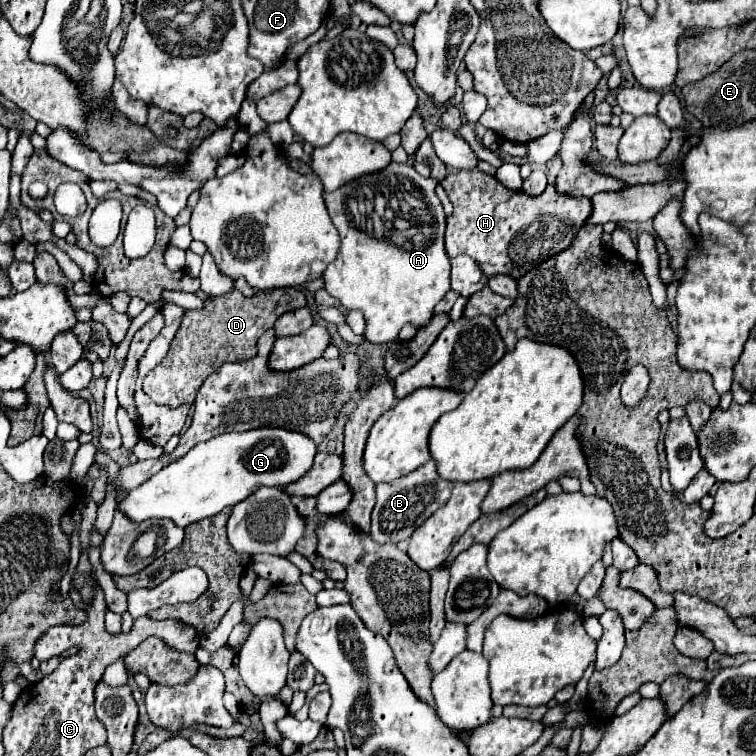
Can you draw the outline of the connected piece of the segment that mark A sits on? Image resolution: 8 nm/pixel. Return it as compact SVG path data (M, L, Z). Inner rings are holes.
M390 162L386 168L378 172L364 174L362 178L346 182L344 186L340 186L340 190L324 192L328 214L340 234L340 252L322 274L324 288L330 296L338 298L346 310L360 310L364 314L366 318L364 340L372 344L396 340L400 328L408 322L412 322L416 328L424 326L432 318L434 306L450 290L450 258L446 256L446 250L444 250L446 214L442 210L442 204L434 188L436 188L436 180L420 176L414 170L414 166ZM378 192L394 192L396 198L400 200L400 210L404 218L394 216L396 220L392 226L394 230L384 228L382 232L382 224L386 222L392 224L392 220L386 220L376 212L374 202L376 202Z

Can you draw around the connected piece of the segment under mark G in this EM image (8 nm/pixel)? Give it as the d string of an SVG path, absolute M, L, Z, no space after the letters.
M256 428L248 432L228 432L218 434L206 442L196 444L184 458L170 462L166 468L162 468L158 474L148 478L144 484L134 488L122 502L120 512L124 512L132 522L144 522L150 518L168 518L174 524L186 528L192 522L198 522L202 518L214 516L226 506L234 506L248 498L258 486L288 486L290 482L296 482L310 470L312 460L316 454L316 444L310 442L304 434L290 432L284 428Z

